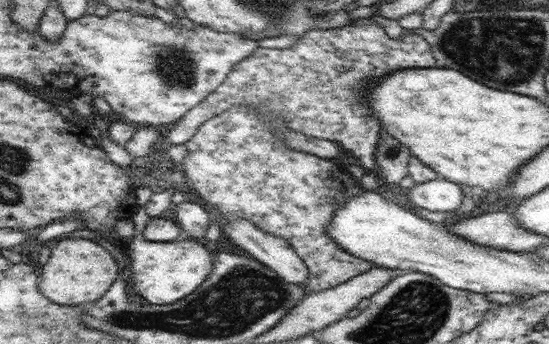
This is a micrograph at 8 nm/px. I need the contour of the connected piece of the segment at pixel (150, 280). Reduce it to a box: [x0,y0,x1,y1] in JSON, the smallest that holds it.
[129,206,213,305]

